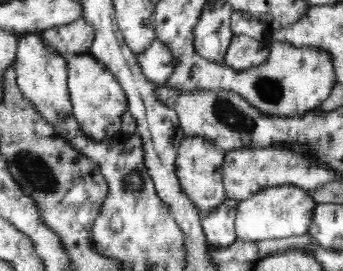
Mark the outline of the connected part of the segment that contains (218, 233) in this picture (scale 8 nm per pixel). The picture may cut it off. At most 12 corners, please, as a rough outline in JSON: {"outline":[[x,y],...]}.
{"outline":[[227,200],[201,220],[209,247],[238,240],[238,203]]}

